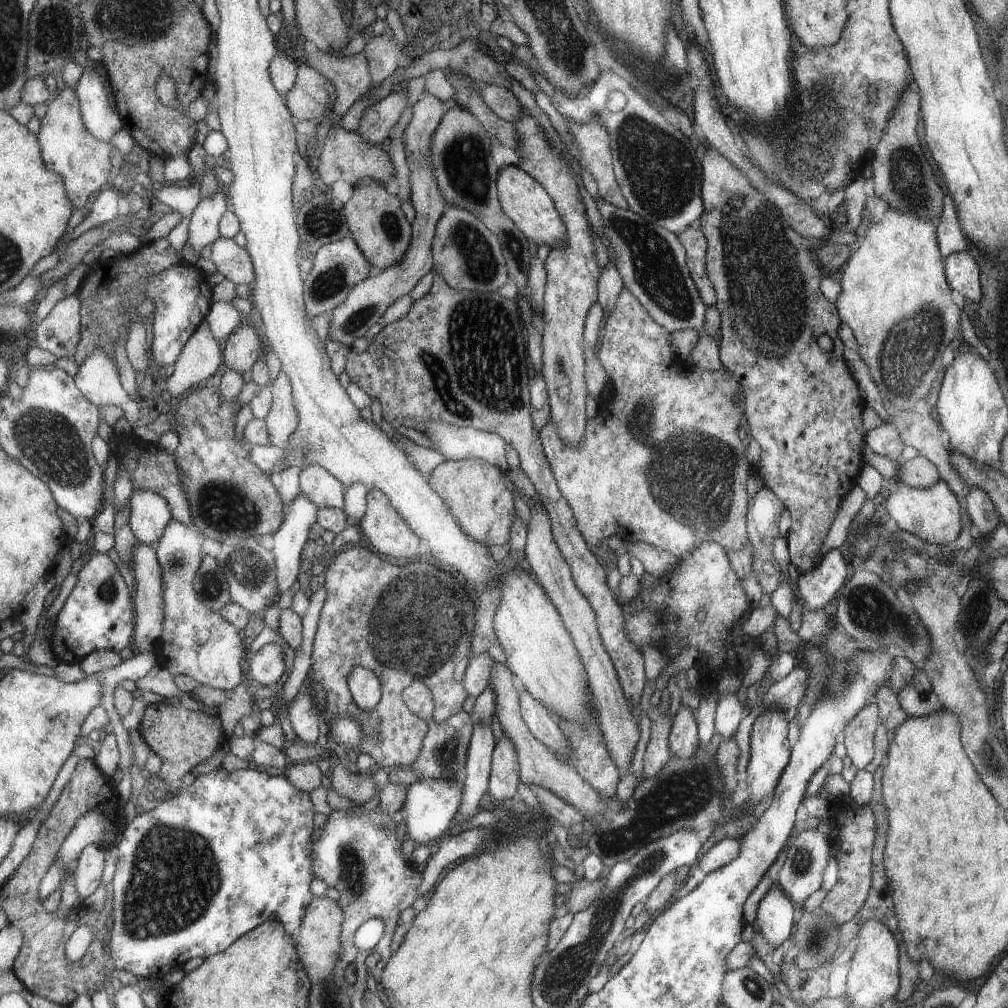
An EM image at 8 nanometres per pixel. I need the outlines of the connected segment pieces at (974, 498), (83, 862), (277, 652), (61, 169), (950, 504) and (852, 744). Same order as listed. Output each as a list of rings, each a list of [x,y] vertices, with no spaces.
[[[970,487],[965,496],[965,512],[981,536],[991,535],[1001,523],[991,499],[979,487]]]
[[[88,844],[75,864],[76,887],[82,899],[97,892],[105,870],[105,846]]]
[[[267,643],[249,657],[246,679],[255,680],[262,686],[278,687],[279,676],[283,675],[283,651],[275,643]]]
[[[73,60],[66,63],[62,70],[64,89],[48,104],[48,110],[41,120],[38,137],[42,146],[42,154],[46,167],[60,174],[65,181],[69,198],[75,208],[83,209],[89,202],[91,194],[99,192],[103,184],[110,183],[111,152],[117,149],[121,154],[133,154],[136,140],[133,135],[123,128],[108,141],[98,139],[84,123],[80,96],[76,88],[84,73],[84,67]]]
[[[939,480],[928,489],[900,485],[892,494],[885,494],[887,514],[895,520],[901,531],[909,532],[922,541],[944,549],[955,542],[957,536],[957,500],[947,485]]]
[[[871,701],[860,708],[845,725],[840,740],[853,766],[861,770],[874,755],[874,735],[878,733],[878,708]]]

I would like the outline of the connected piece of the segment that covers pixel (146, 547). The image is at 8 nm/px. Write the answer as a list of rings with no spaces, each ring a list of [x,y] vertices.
[[[137,543],[137,546],[134,548],[134,553],[132,556],[132,562],[135,563],[132,568],[134,572],[135,582],[134,587],[134,602],[136,610],[136,634],[134,635],[134,642],[131,649],[135,652],[146,653],[147,651],[152,650],[153,644],[157,638],[161,638],[164,631],[164,622],[165,622],[165,611],[166,604],[164,599],[164,592],[166,587],[164,586],[164,578],[162,566],[158,557],[157,549],[154,546],[151,546],[147,543]]]

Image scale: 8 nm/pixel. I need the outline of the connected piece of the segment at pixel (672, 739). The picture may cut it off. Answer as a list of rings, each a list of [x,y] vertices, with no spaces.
[[[680,705],[672,718],[668,745],[670,756],[687,758],[699,746],[698,726],[696,725],[695,712],[685,705]]]

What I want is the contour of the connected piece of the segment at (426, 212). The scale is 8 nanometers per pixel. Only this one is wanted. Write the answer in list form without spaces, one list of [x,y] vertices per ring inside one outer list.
[[[425,92],[411,106],[412,114],[409,123],[402,131],[404,154],[408,166],[411,204],[415,216],[410,222],[412,228],[409,244],[399,262],[385,267],[350,288],[349,294],[331,310],[331,321],[328,323],[328,339],[340,342],[350,348],[353,340],[363,337],[370,326],[379,322],[383,312],[393,304],[399,296],[407,294],[433,268],[434,228],[446,209],[439,187],[434,179],[433,165],[428,161],[428,148],[435,127],[443,118],[447,104]]]

